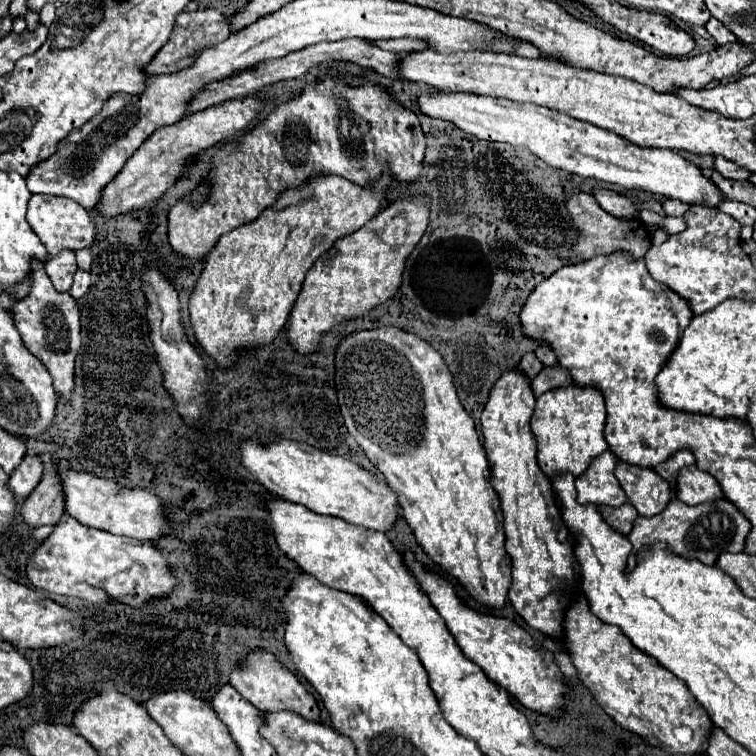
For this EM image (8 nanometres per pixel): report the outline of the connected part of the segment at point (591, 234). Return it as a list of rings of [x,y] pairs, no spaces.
[[[575,193],[565,203],[573,225],[577,227],[577,243],[571,247],[571,253],[583,259],[591,259],[595,255],[609,255],[613,251],[629,251],[637,259],[645,255],[645,251],[651,247],[651,231],[649,227],[637,217],[637,219],[617,219],[603,211],[593,195],[589,193]]]

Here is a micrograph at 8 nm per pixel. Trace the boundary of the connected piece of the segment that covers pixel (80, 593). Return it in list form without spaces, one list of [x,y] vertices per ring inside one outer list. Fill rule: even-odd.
[[[63,517],[53,533],[31,553],[27,577],[37,589],[47,593],[81,597],[91,603],[117,599],[133,607],[143,605],[147,599],[165,597],[175,585],[173,573],[151,541],[97,531],[73,517]]]

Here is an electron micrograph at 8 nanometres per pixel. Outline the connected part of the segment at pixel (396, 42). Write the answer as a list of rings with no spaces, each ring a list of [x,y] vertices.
[[[387,39],[387,41],[377,41],[377,45],[381,49],[387,49],[387,51],[395,51],[395,53],[407,53],[407,51],[413,51],[413,49],[425,49],[425,43],[421,41],[415,41],[415,39]]]

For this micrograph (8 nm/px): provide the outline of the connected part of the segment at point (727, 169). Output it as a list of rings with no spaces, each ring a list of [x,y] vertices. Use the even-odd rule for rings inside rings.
[[[721,155],[715,157],[715,169],[717,169],[721,175],[729,177],[729,179],[741,179],[741,181],[743,181],[743,179],[749,177],[749,171],[747,171],[747,169],[739,167],[739,165],[733,163],[733,161],[727,161],[727,159],[721,157]]]

